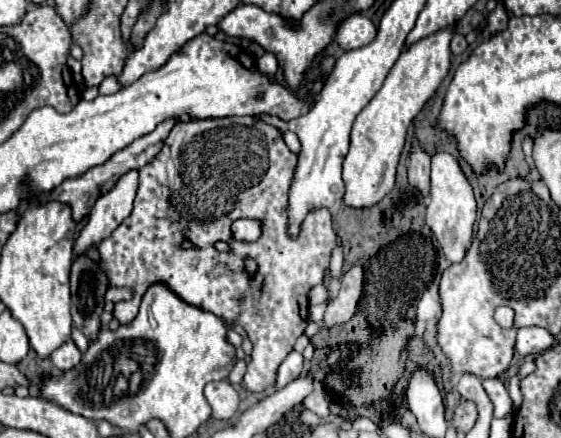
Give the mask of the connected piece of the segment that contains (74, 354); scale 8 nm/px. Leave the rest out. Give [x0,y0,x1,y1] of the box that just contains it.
[51,342,81,372]

